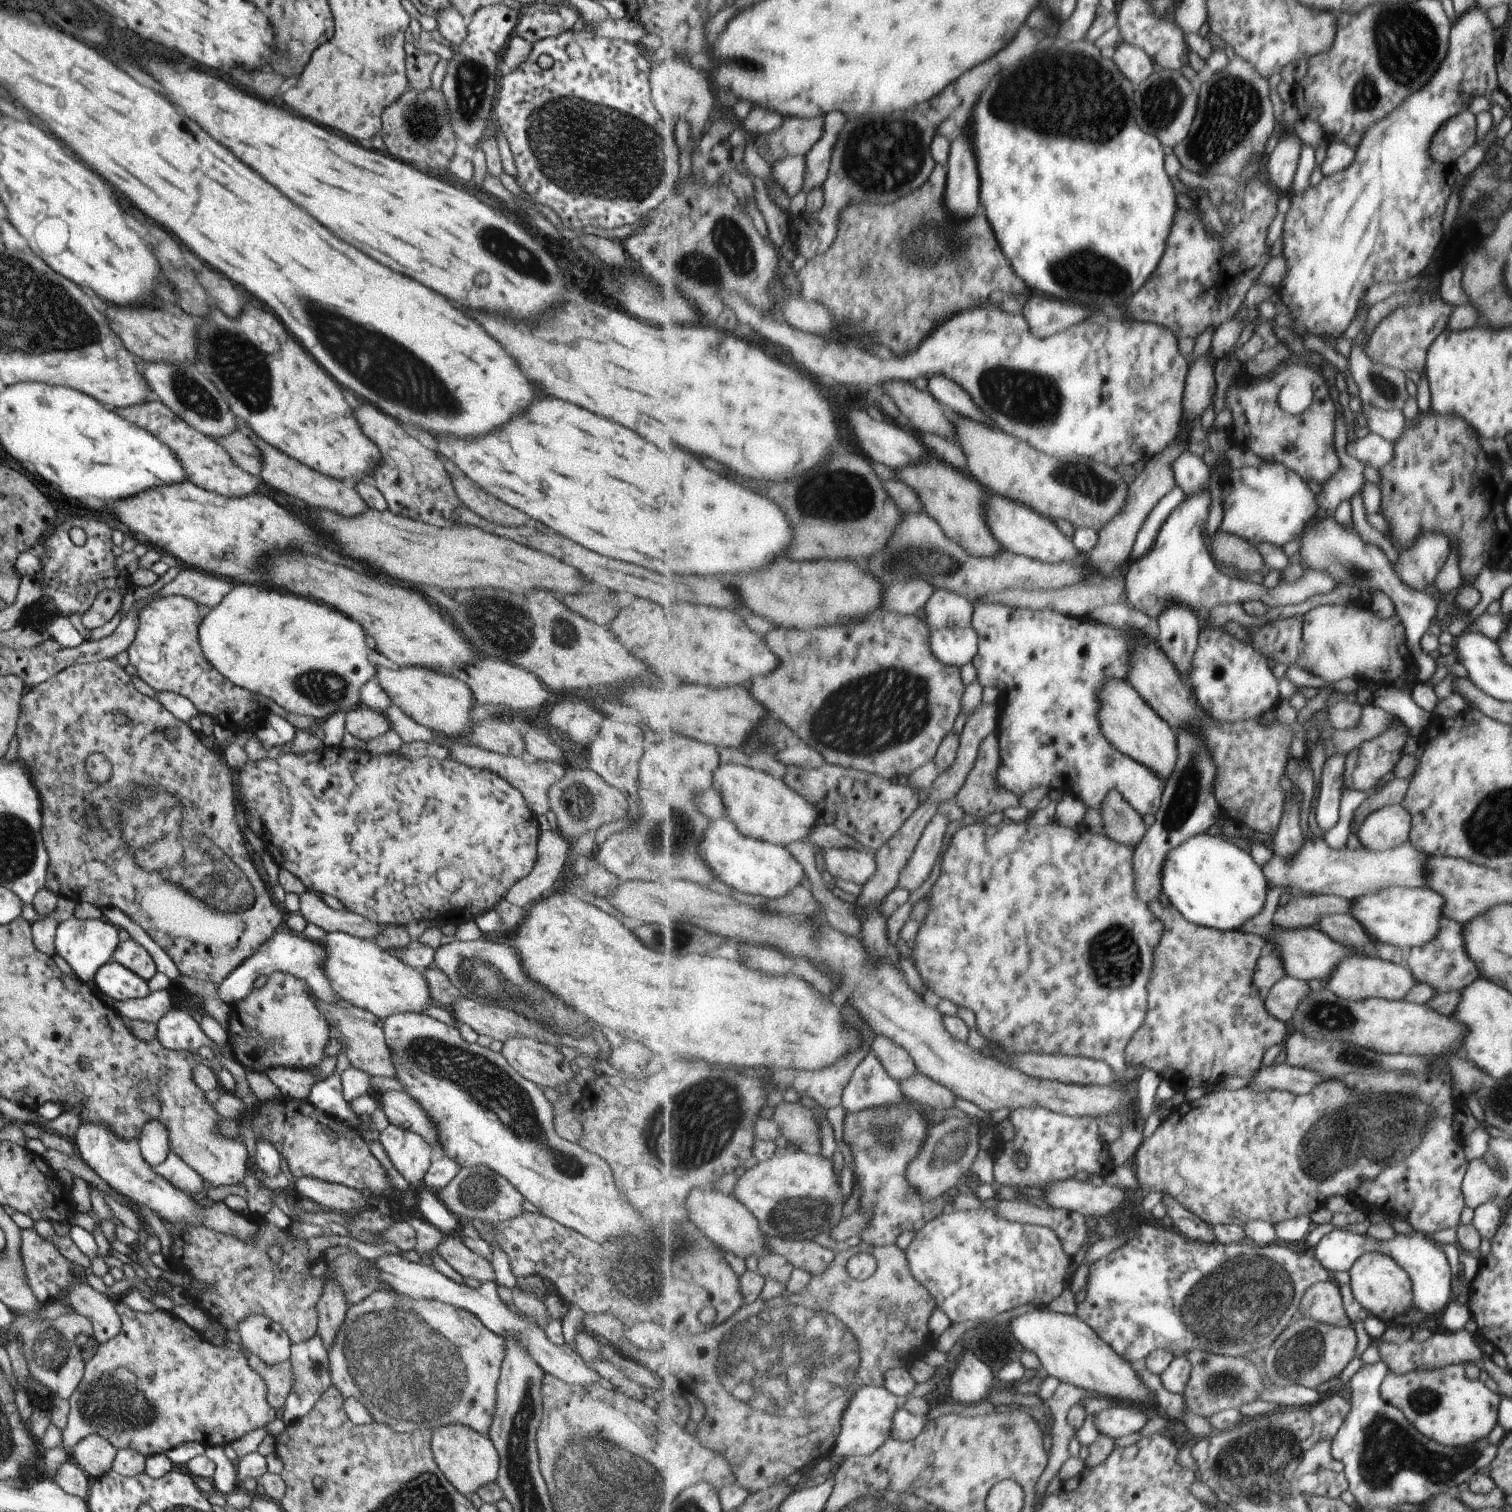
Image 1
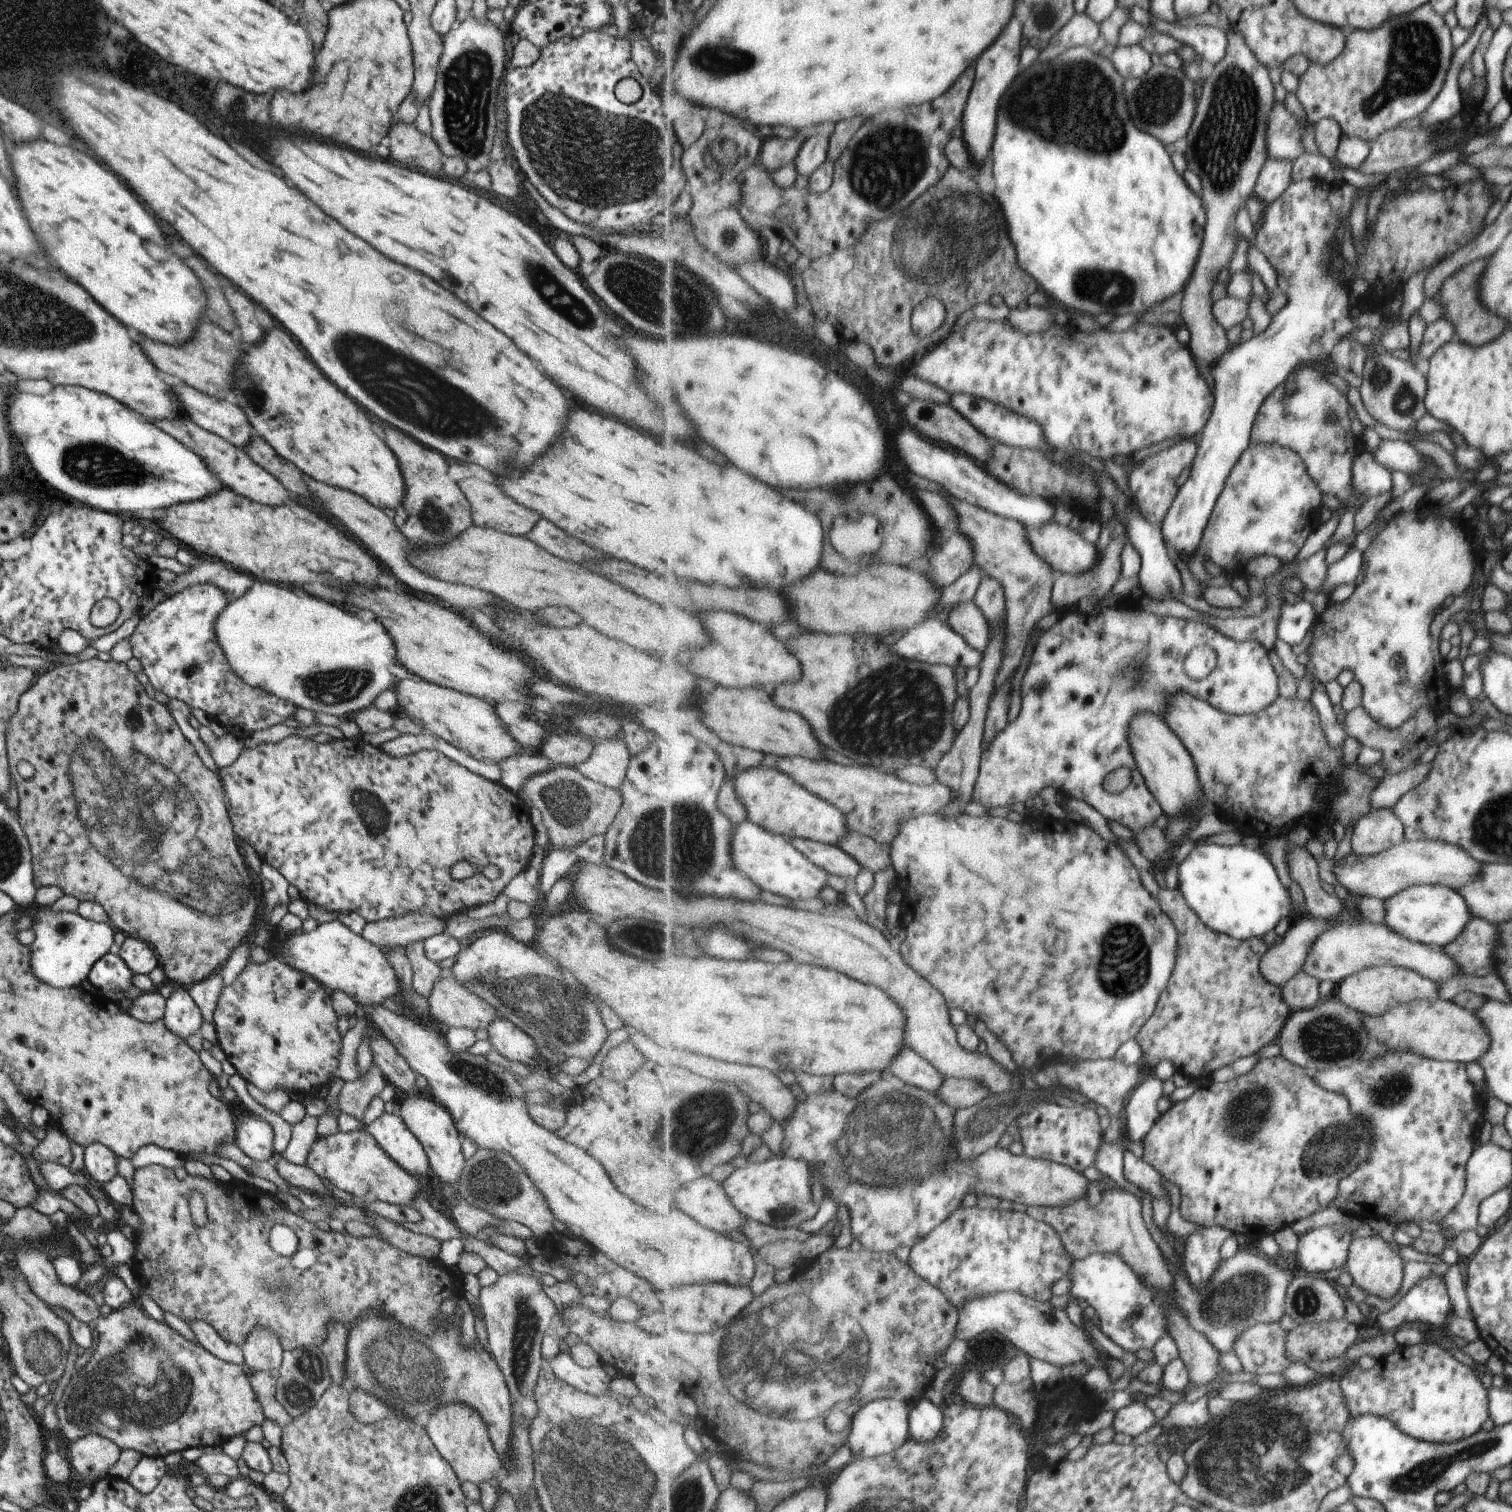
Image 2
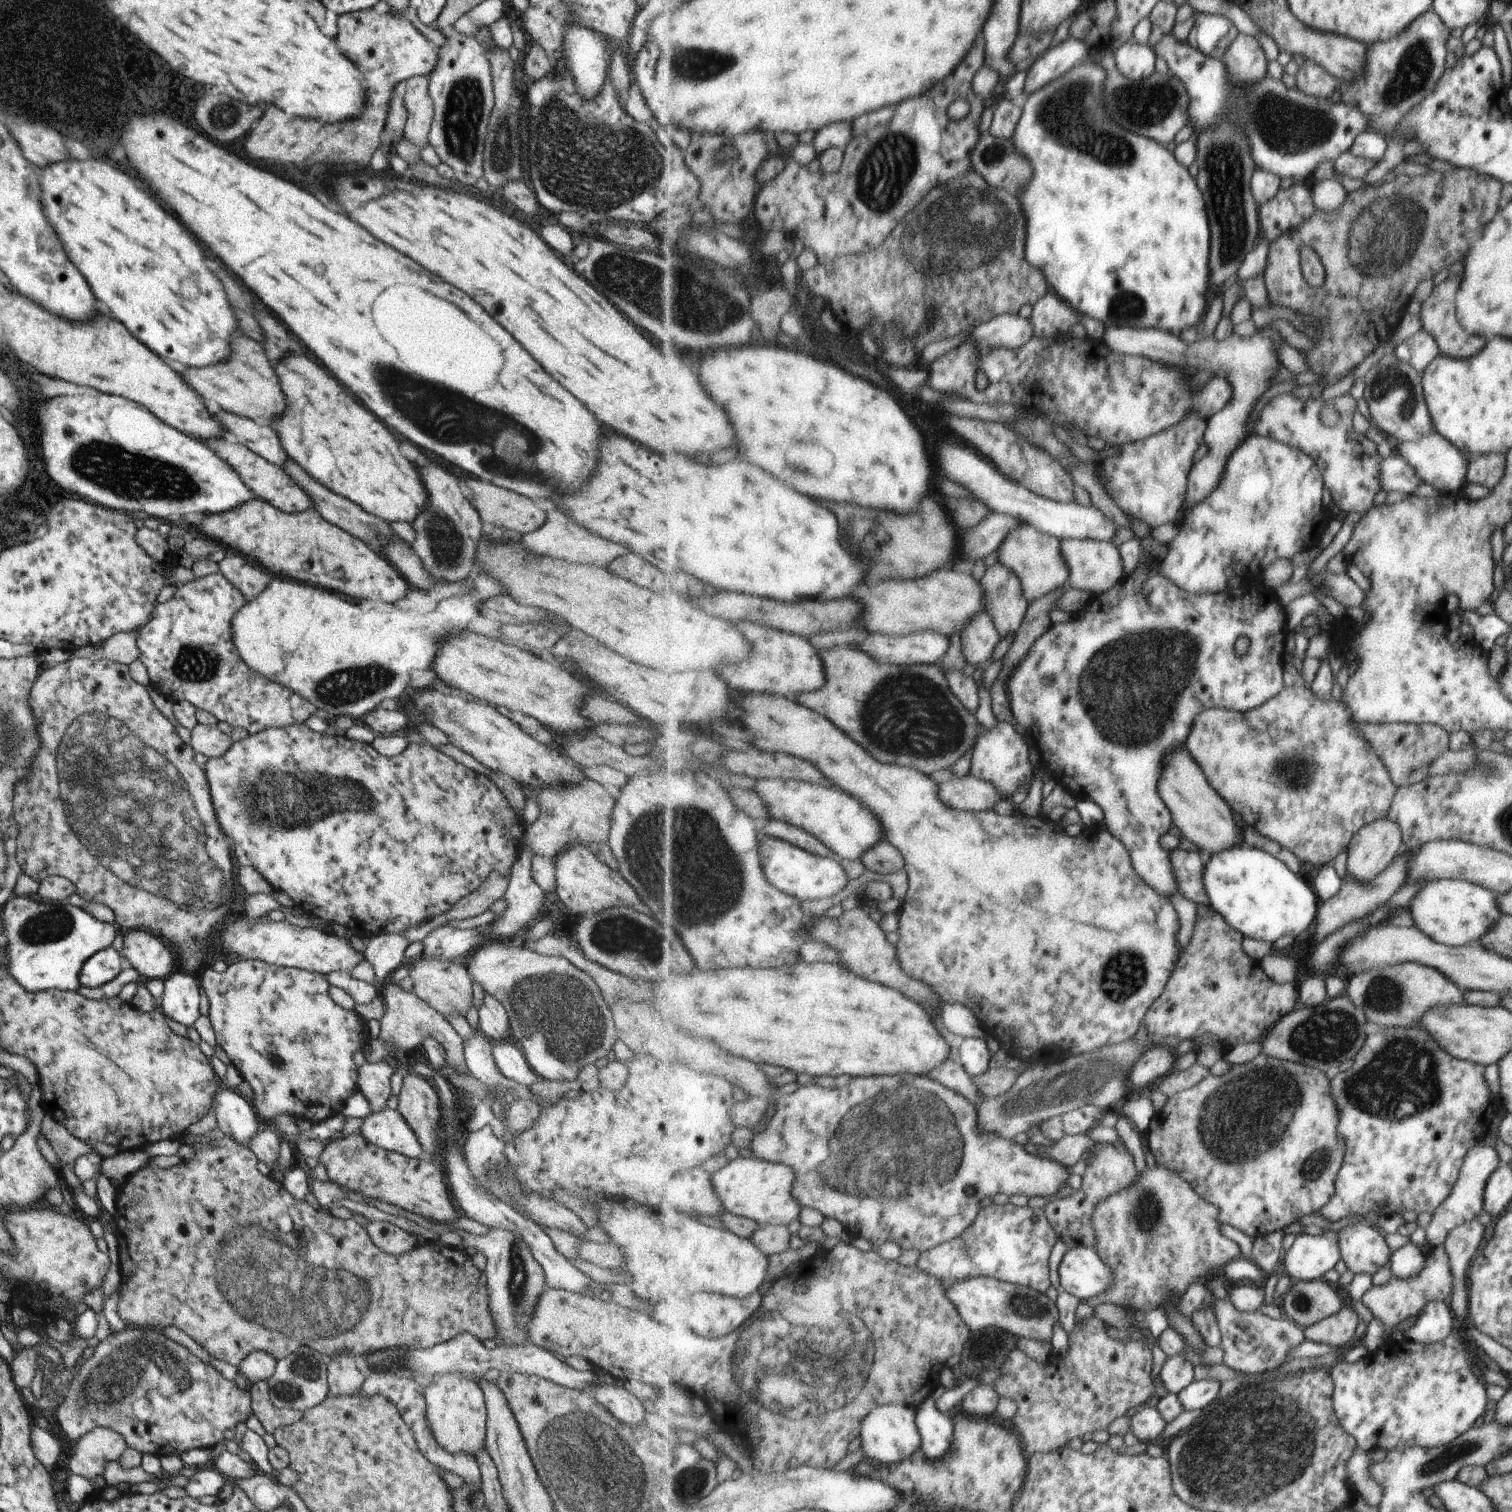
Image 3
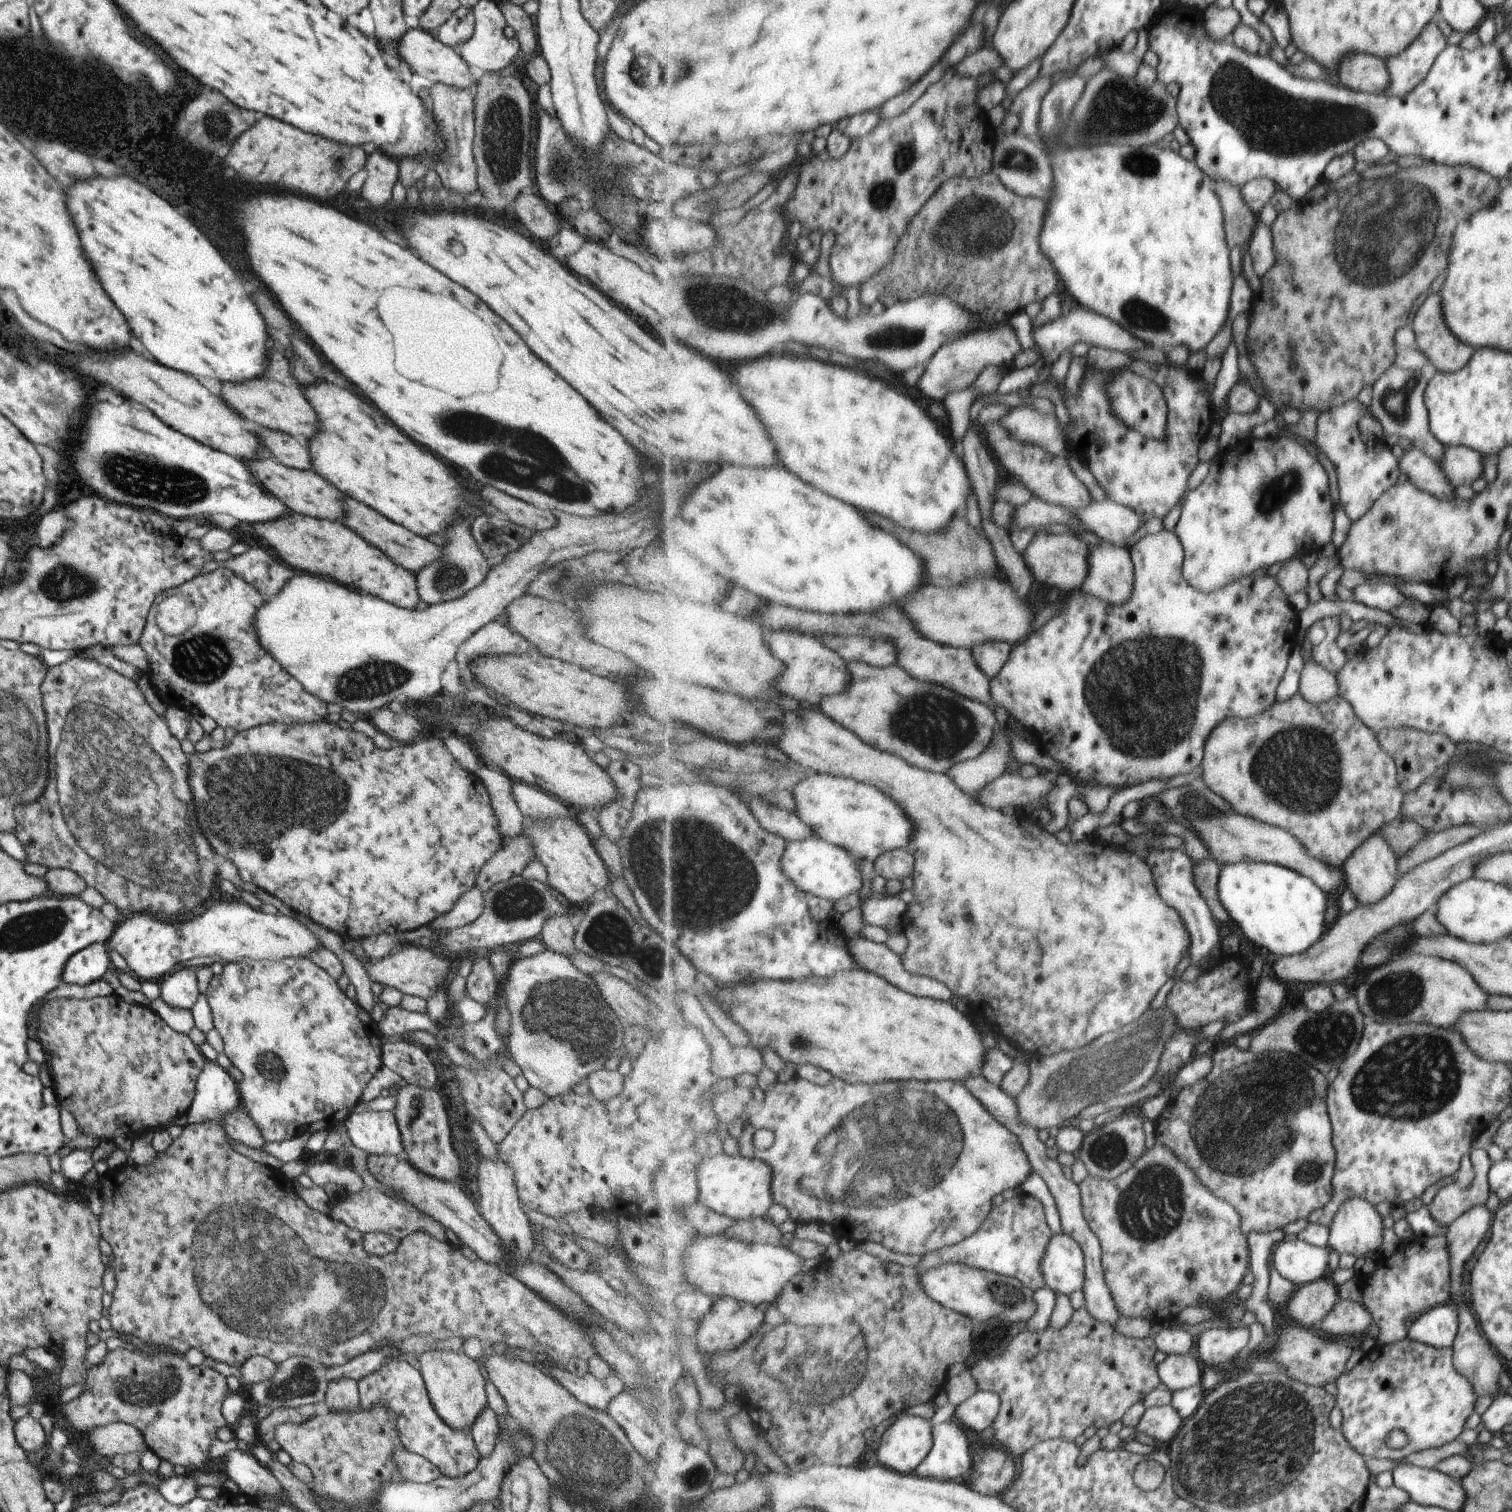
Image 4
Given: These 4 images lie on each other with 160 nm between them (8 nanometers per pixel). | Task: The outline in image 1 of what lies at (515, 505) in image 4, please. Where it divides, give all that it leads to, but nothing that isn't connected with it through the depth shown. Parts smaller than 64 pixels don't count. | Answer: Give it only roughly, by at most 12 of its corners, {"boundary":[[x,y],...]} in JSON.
{"boundary":[[449,474],[459,502],[496,524],[519,527],[528,516],[462,474]]}

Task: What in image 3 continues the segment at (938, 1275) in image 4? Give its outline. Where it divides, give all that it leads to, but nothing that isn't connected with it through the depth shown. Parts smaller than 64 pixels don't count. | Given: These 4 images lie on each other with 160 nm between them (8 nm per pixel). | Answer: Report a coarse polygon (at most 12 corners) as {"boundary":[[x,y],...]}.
{"boundary":[[990,1276],[947,1285],[973,1332],[1052,1342],[1057,1302]]}

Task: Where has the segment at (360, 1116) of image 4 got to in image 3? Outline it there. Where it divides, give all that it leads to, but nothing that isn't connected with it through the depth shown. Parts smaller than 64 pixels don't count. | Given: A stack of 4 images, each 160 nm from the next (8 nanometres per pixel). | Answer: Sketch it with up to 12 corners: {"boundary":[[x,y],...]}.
{"boundary":[[386,1107],[363,1120],[368,1144],[406,1158],[424,1156],[416,1134]]}

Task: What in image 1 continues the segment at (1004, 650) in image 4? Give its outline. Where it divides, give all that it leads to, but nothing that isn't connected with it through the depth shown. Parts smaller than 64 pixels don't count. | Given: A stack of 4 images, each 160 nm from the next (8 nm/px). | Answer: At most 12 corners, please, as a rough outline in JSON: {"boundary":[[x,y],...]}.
{"boundary":[[936,589],[925,606],[932,631],[973,624],[972,601]]}

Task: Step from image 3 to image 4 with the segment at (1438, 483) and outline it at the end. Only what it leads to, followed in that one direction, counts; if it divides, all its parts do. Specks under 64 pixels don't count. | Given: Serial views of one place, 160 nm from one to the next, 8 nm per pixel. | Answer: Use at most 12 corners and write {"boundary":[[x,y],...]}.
{"boundary":[[1446,446],[1438,465],[1452,486],[1471,486],[1484,454]]}

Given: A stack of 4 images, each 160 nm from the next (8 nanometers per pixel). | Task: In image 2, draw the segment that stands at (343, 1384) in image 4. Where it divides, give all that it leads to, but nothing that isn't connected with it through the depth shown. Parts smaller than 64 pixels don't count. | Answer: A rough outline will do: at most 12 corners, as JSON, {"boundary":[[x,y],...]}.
{"boundary":[[326,1324],[324,1352],[332,1380],[344,1382],[348,1329]]}

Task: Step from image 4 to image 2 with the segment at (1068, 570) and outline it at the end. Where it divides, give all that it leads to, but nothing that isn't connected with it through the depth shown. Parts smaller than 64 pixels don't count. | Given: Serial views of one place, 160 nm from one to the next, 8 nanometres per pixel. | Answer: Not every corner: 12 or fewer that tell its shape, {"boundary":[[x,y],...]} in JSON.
{"boundary":[[947,489],[977,564],[1006,588],[1010,634],[996,690],[1026,664],[1058,572],[1022,522]]}

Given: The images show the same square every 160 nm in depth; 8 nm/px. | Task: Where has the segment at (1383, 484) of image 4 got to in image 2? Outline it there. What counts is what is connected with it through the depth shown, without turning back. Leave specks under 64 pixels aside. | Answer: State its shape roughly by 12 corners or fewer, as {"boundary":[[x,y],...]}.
{"boundary":[[1316,368],[1282,385],[1252,443],[1298,452],[1342,508],[1357,454],[1349,400]]}

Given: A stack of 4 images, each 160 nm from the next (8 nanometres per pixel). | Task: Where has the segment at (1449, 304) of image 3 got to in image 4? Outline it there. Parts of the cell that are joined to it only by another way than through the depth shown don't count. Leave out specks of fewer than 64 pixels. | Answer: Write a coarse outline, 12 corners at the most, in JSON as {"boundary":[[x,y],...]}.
{"boundary":[[1430,294],[1412,325],[1416,347],[1438,372],[1454,374],[1475,355],[1444,322]]}

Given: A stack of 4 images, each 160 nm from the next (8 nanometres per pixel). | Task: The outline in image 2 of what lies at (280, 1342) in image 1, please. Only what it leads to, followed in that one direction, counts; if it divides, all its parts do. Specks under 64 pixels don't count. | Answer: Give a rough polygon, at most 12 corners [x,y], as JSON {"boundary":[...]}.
{"boundary":[[254,1328],[242,1348],[248,1373],[282,1365],[278,1336]]}

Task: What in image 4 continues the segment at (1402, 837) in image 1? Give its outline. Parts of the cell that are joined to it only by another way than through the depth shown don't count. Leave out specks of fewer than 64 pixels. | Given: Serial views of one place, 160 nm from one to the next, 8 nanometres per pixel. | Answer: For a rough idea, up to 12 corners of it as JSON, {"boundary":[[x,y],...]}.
{"boundary":[[1382,834],[1360,843],[1343,864],[1358,904],[1384,900],[1398,859]]}

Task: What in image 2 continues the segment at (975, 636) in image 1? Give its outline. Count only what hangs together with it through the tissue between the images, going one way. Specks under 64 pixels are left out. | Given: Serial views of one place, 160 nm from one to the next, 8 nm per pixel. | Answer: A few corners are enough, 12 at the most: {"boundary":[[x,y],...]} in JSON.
{"boundary":[[930,619],[890,650],[932,665],[981,667],[985,654]]}

